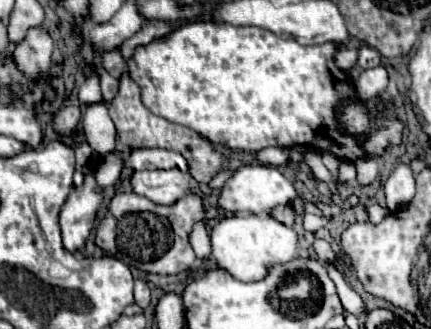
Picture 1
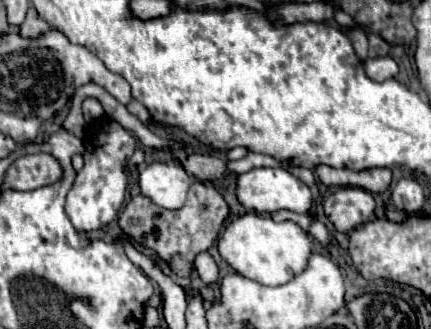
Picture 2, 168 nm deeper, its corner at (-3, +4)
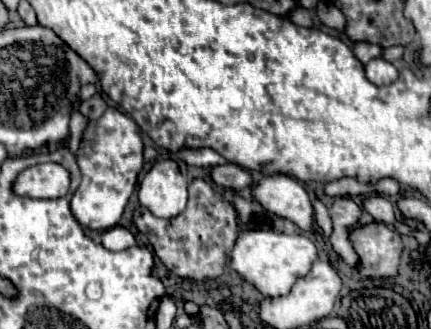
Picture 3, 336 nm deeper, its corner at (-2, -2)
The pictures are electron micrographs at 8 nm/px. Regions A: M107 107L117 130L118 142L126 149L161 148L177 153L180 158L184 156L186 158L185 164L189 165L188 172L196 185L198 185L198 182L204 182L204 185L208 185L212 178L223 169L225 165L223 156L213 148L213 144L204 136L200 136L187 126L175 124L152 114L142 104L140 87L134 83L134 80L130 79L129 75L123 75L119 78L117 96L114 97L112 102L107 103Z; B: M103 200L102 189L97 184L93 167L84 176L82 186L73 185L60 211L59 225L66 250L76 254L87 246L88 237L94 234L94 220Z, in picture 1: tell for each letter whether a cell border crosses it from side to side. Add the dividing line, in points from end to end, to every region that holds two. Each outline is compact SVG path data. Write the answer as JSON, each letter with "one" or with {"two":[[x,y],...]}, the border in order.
{"A":"one","B":"one"}

